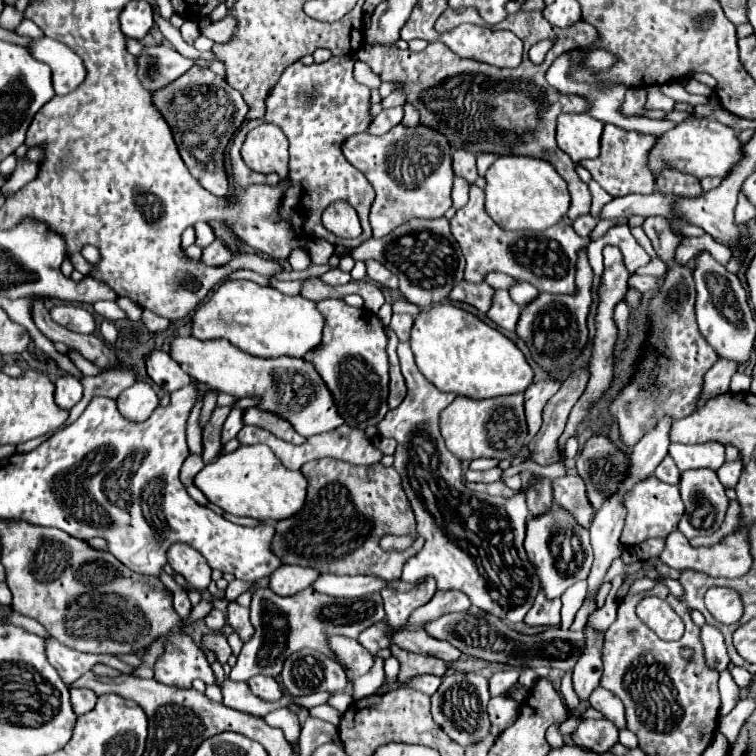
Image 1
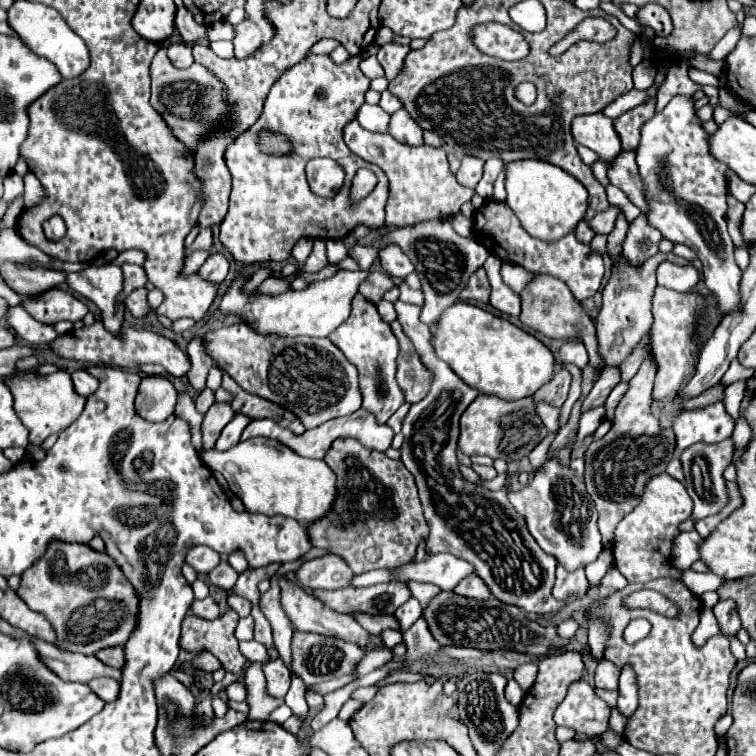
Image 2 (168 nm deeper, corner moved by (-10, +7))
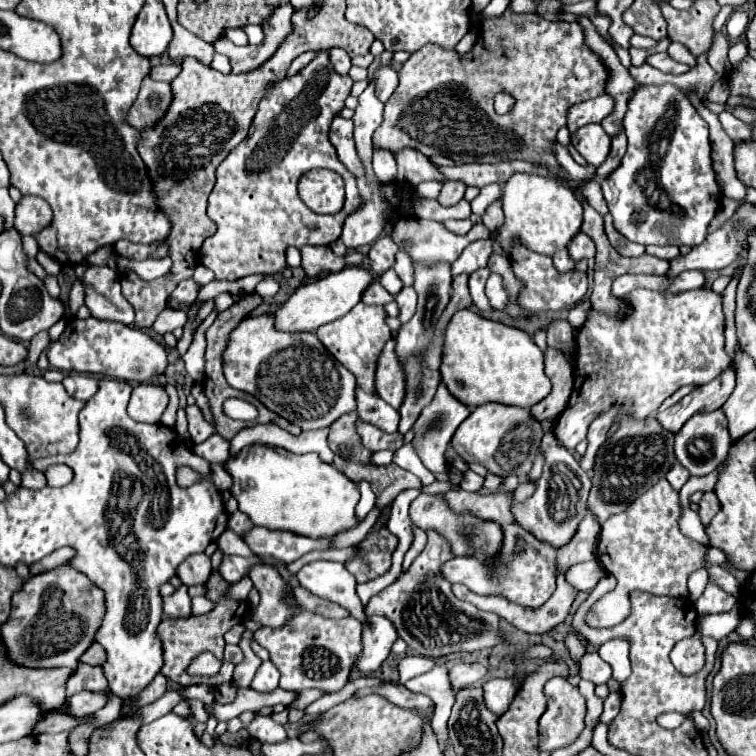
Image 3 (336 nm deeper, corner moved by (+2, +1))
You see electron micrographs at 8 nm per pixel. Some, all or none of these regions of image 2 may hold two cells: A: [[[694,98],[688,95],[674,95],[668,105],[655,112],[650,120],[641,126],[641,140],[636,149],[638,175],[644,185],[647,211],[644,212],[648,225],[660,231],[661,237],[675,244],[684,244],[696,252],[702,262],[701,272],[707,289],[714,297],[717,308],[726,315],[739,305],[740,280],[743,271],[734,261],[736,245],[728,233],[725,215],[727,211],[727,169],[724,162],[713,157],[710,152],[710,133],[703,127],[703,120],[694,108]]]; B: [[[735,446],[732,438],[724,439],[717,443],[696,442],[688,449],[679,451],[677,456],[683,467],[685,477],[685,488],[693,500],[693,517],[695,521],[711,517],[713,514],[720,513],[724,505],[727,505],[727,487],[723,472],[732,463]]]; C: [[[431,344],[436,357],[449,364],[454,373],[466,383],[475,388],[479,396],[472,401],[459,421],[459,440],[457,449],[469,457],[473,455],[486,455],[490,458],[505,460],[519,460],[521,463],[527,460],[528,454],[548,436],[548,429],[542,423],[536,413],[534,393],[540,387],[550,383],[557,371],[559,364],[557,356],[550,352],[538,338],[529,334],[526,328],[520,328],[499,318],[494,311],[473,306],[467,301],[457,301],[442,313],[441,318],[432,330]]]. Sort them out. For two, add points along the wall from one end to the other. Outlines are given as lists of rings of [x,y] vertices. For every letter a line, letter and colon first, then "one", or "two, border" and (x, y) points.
A: one
B: one
C: two, border (479, 395), (494, 394), (511, 400), (526, 396), (532, 397)

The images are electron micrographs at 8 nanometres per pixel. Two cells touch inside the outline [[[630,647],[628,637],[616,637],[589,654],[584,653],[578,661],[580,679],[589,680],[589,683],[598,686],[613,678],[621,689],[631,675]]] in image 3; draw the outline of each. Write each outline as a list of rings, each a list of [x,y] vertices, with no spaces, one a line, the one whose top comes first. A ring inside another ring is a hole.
[[[616,637],[607,640],[597,649],[600,658],[610,665],[612,678],[620,684],[620,689],[631,675],[630,647],[631,641],[628,637]]]
[[[597,649],[584,653],[582,659],[578,661],[580,679],[589,680],[592,685],[598,686],[606,684],[612,678],[612,669],[608,663],[604,662]]]

